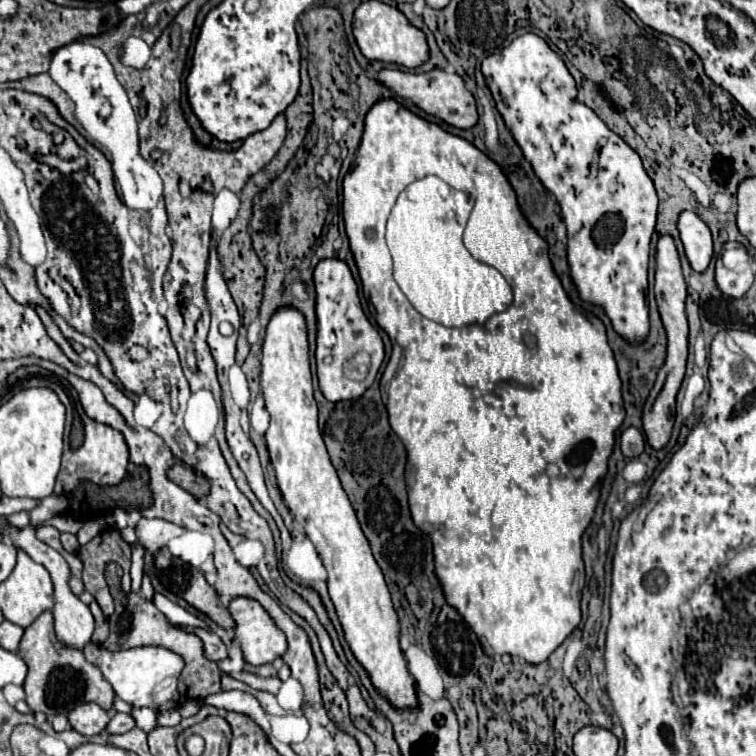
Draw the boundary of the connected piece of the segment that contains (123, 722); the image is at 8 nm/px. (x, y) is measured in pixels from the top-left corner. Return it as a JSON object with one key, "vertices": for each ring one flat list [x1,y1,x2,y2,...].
{"vertices":[[115,713,109,721,109,725,105,727,103,735,119,735,119,733,127,733,135,727,135,721,131,719,131,715,127,713]]}

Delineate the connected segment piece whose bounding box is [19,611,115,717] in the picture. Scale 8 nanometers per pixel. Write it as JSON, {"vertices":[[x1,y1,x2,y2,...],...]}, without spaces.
{"vertices":[[45,611,43,615,39,615,25,629,21,645,19,645,19,655,27,663,27,669,29,669,23,689,27,695,25,701,33,713,41,711,47,717,53,717,57,713,67,713,69,709,73,709,73,705,87,703,87,701,101,705,105,711,111,709,111,703,115,697,111,685,103,679,97,667,85,661,81,651,57,643,51,611]]}

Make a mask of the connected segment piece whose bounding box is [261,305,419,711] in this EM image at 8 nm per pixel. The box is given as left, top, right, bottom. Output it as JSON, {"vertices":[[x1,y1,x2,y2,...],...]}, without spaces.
{"vertices":[[293,305,277,309,267,325,261,351,261,391,271,415,265,439,277,471,283,501,315,545,327,569,329,597,343,625,345,641,353,657,365,667,381,697,385,697,395,709,417,709,419,701,415,679,409,673,399,643,399,617,393,609,383,573,371,555,369,541,365,539,355,511,329,461,317,425,317,403,313,399,309,371,307,325,305,315,293,309]]}

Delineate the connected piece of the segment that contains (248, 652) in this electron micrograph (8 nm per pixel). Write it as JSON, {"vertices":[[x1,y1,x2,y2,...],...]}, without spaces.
{"vertices":[[237,597,229,603,229,613,235,621,233,641,239,645,245,663,267,665,285,653,285,635,257,601]]}

